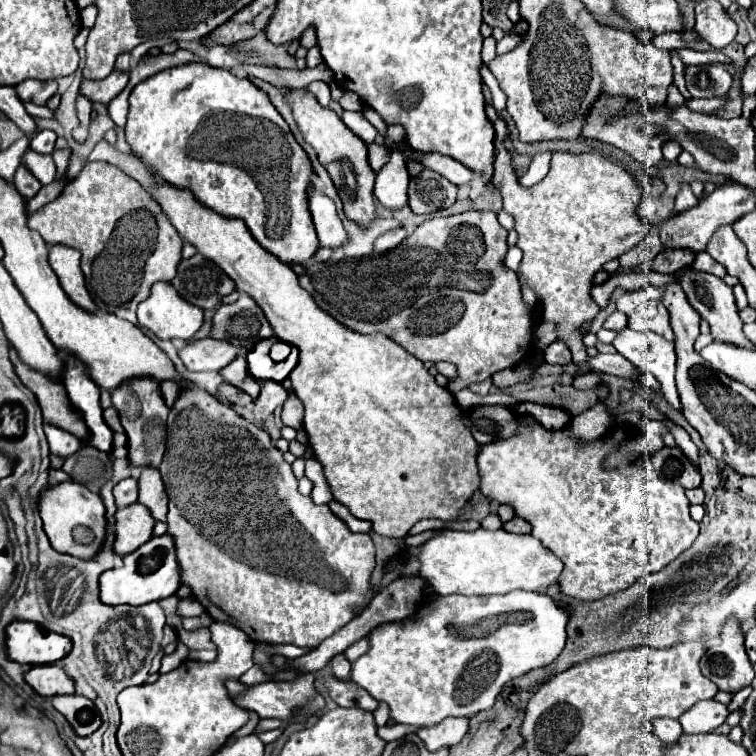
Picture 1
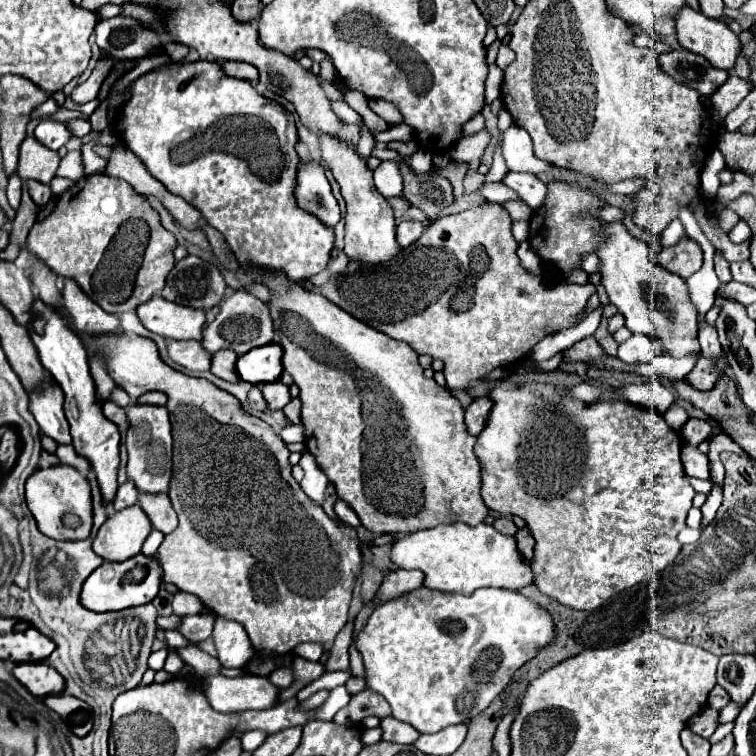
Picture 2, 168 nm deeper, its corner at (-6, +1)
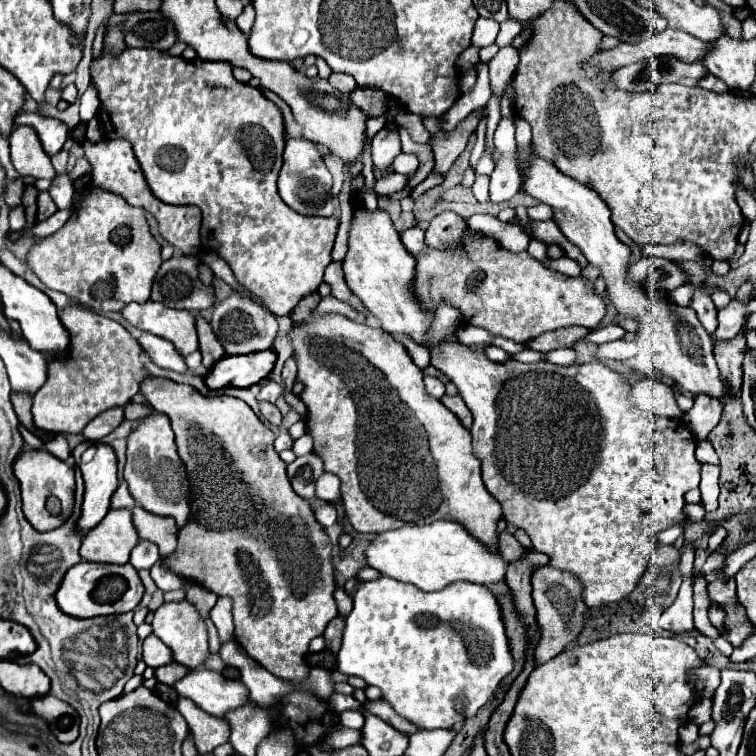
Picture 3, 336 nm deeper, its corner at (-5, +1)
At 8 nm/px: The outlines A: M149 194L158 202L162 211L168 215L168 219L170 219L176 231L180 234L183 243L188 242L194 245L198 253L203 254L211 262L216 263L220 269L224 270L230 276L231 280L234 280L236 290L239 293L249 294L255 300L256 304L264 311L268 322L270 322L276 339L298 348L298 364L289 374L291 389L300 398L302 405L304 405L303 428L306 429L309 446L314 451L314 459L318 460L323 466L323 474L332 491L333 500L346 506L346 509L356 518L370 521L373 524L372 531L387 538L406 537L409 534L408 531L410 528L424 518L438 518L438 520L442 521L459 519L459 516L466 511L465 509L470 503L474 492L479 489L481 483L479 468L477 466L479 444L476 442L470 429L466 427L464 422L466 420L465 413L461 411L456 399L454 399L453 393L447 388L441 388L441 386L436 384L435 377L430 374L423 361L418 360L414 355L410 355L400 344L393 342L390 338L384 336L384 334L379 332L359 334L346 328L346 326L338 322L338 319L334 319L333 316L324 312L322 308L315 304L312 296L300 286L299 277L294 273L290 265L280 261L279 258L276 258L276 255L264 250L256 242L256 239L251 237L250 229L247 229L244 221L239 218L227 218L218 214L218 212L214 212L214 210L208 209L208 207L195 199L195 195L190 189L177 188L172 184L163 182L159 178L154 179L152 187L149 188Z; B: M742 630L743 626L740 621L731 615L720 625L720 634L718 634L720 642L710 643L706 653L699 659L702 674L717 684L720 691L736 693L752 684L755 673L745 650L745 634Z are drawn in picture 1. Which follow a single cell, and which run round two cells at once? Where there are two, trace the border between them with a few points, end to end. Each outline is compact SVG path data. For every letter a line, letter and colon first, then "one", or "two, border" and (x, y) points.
A: one
B: one

